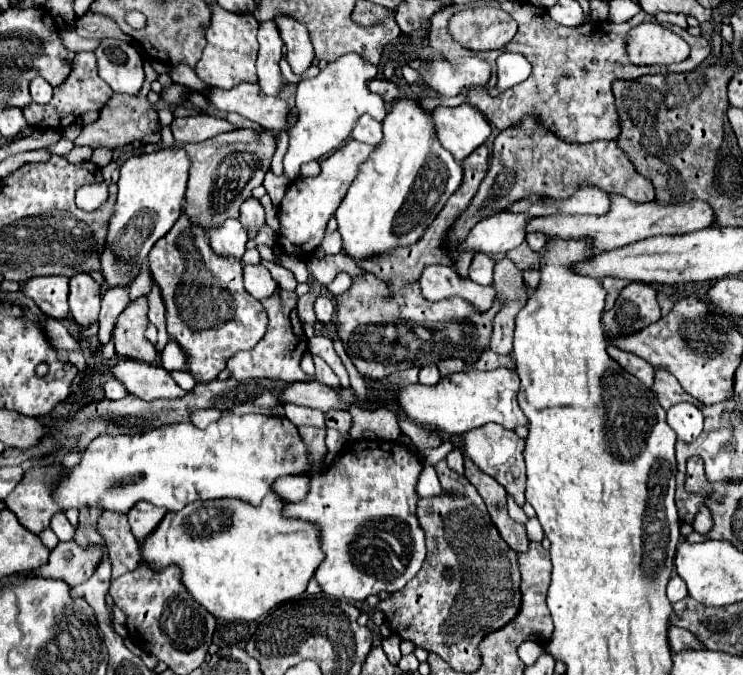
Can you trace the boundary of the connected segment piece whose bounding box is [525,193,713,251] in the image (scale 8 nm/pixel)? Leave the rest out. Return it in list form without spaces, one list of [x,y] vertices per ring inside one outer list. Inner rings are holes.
[[[609,193],[611,207],[605,215],[565,215],[565,213],[555,213],[555,215],[539,215],[531,217],[527,221],[527,233],[539,231],[547,237],[557,237],[557,239],[589,239],[593,249],[599,251],[609,251],[609,249],[619,249],[629,243],[655,237],[655,235],[681,235],[681,233],[691,233],[697,229],[705,229],[713,223],[713,209],[705,201],[689,201],[681,205],[657,205],[655,201],[651,203],[631,203],[623,195]]]

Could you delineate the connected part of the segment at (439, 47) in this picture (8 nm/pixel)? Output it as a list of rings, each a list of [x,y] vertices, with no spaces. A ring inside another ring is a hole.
[[[454,4],[441,9],[431,17],[431,33],[429,33],[429,45],[433,51],[445,55],[447,59],[454,62],[459,58],[466,57],[466,49],[457,44],[451,35],[447,33],[447,21],[449,17],[467,8],[467,4]]]

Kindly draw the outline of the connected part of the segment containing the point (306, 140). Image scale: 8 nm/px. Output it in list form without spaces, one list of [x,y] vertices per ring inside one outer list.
[[[343,55],[343,59],[329,63],[317,77],[299,81],[295,101],[295,107],[299,109],[299,123],[289,133],[289,149],[283,159],[283,177],[297,179],[303,163],[339,149],[363,113],[369,113],[375,119],[381,119],[381,115],[385,117],[389,113],[387,103],[367,89],[367,83],[375,75],[377,67],[367,65],[363,59],[359,59],[359,55]]]

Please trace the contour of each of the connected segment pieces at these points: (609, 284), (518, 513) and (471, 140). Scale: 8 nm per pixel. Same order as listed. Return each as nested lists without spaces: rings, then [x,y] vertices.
[[[611,277],[603,281],[603,287],[605,287],[605,291],[607,291],[607,299],[605,299],[605,311],[609,311],[609,309],[613,307],[613,303],[615,303],[615,299],[617,299],[619,291],[623,289],[623,285],[627,285],[627,281],[621,281],[621,279],[611,279]]]
[[[509,495],[507,497],[507,505],[509,505],[509,515],[511,515],[511,519],[515,519],[517,523],[525,523],[527,521],[527,515],[523,513],[523,509],[515,503],[515,499]]]
[[[463,103],[459,107],[437,107],[433,125],[439,143],[461,163],[475,147],[483,145],[491,133],[491,125],[481,111]]]

